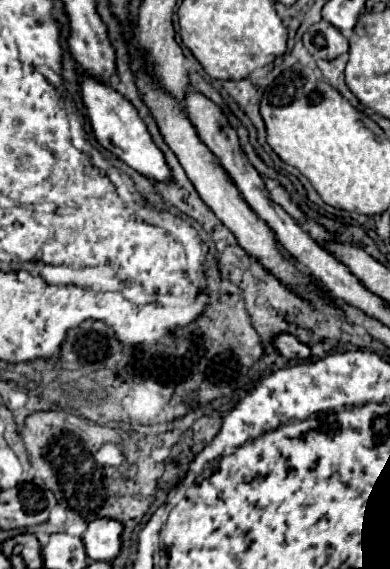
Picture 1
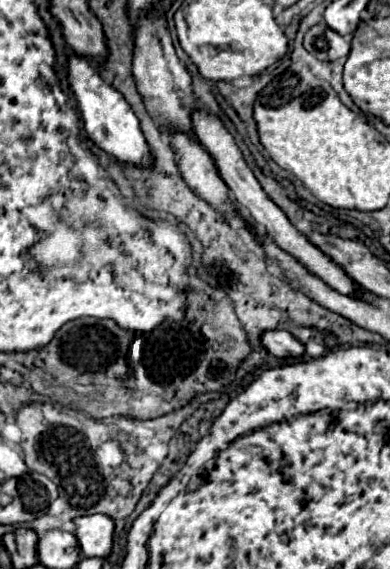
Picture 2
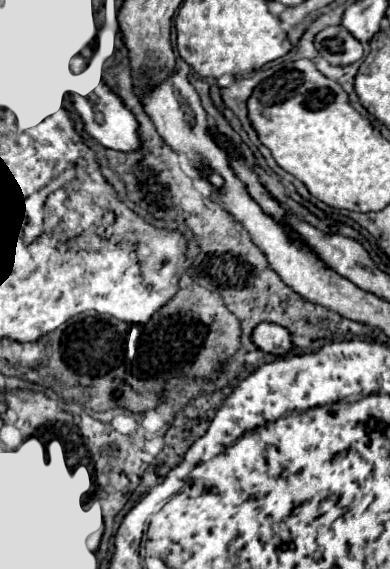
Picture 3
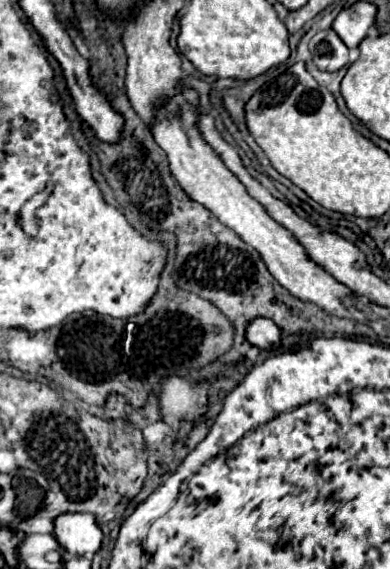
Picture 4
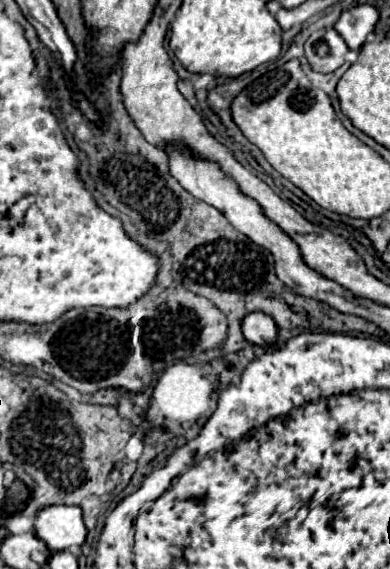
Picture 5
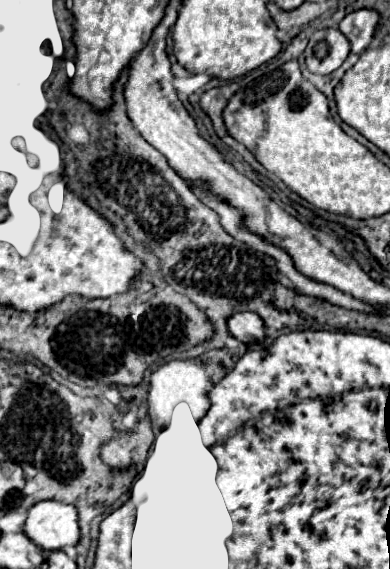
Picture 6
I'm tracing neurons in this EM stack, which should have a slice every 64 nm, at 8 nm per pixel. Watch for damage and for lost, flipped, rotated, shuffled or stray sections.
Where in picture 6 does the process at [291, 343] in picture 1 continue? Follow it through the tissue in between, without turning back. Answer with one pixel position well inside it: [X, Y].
[249, 327]

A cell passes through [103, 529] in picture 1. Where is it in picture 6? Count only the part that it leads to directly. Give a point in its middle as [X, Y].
[54, 526]

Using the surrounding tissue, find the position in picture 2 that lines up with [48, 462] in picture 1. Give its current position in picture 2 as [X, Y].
[49, 461]

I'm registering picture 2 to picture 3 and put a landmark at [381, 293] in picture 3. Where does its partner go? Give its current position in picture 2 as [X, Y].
[384, 295]

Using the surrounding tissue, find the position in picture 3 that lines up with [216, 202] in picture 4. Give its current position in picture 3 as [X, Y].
[225, 204]

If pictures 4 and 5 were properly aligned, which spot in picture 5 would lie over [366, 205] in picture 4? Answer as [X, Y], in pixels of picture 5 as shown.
[364, 206]

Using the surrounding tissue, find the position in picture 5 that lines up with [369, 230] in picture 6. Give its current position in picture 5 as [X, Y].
[369, 231]

